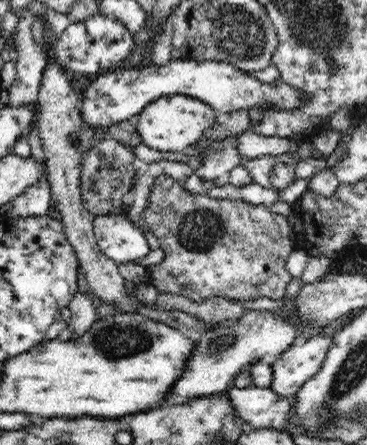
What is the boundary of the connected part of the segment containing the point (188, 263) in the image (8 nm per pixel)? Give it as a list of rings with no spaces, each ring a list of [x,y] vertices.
[[[166,175],[160,176],[153,185],[143,219],[158,238],[159,246],[164,250],[163,260],[147,268],[152,277],[152,285],[159,294],[172,294],[202,302],[204,299],[218,296],[241,300],[256,298],[282,298],[288,290],[293,277],[286,269],[286,259],[294,250],[292,228],[287,216],[270,212],[265,205],[250,204],[243,199],[223,200],[210,198],[205,193],[190,193]]]

